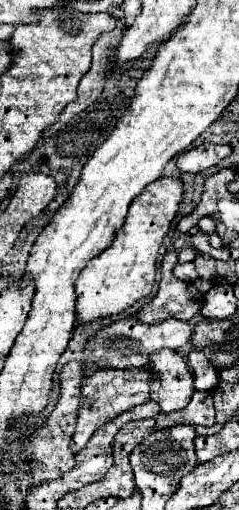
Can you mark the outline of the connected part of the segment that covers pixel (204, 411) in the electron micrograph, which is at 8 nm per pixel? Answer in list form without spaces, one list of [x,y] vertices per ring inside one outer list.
[[[194,391],[192,401],[182,411],[174,411],[174,425],[192,423],[192,425],[214,425],[214,405],[208,391]]]

